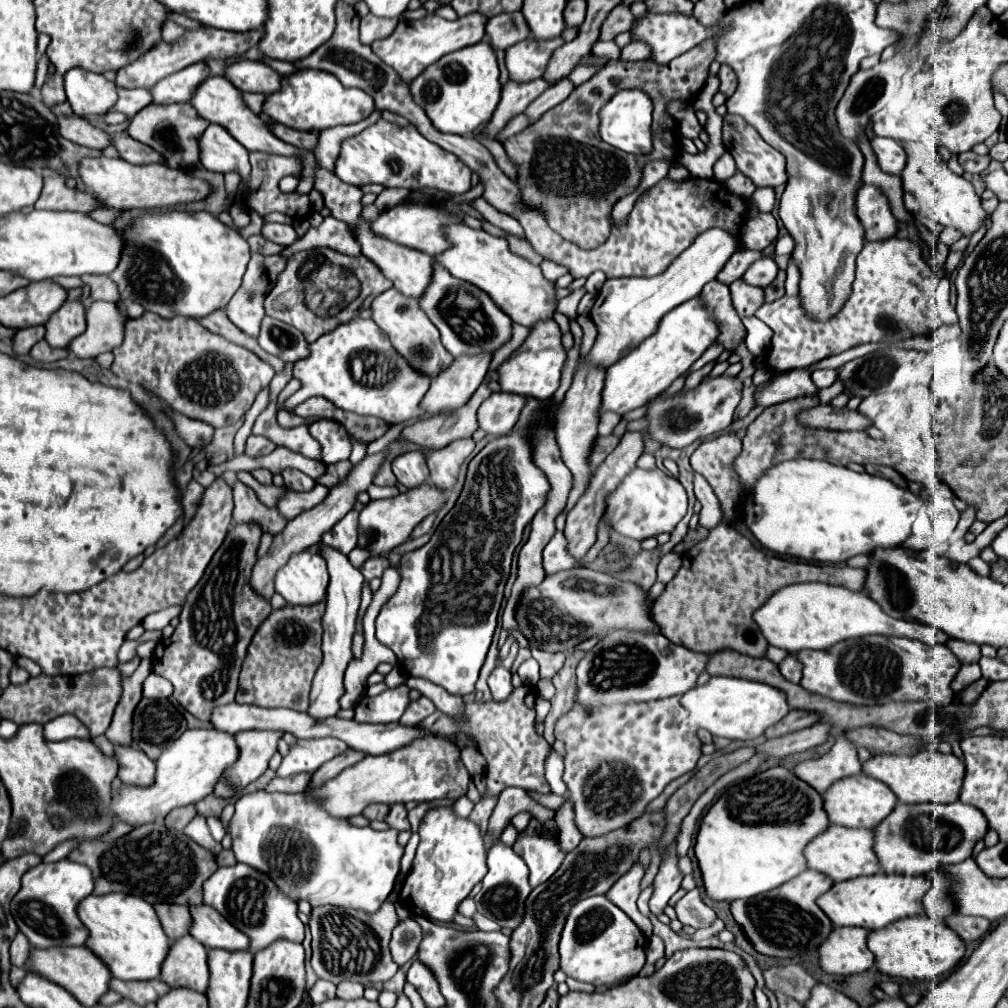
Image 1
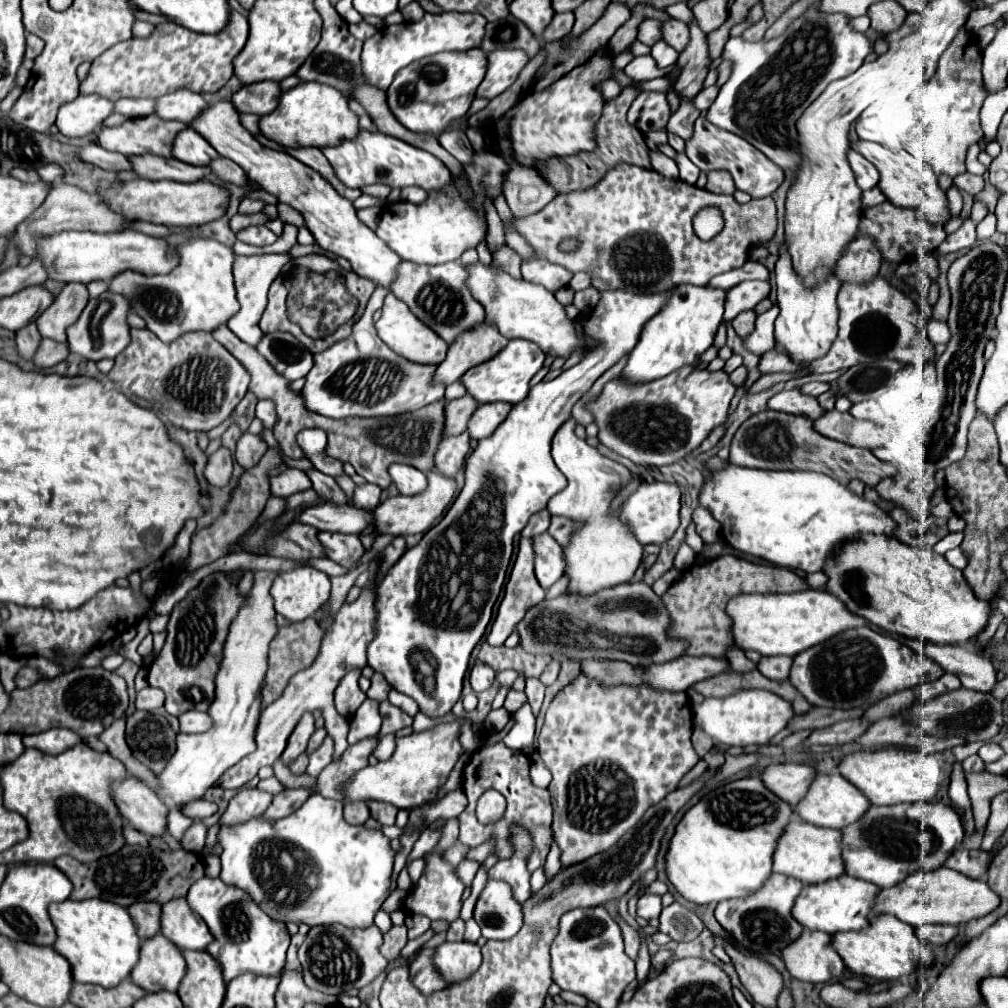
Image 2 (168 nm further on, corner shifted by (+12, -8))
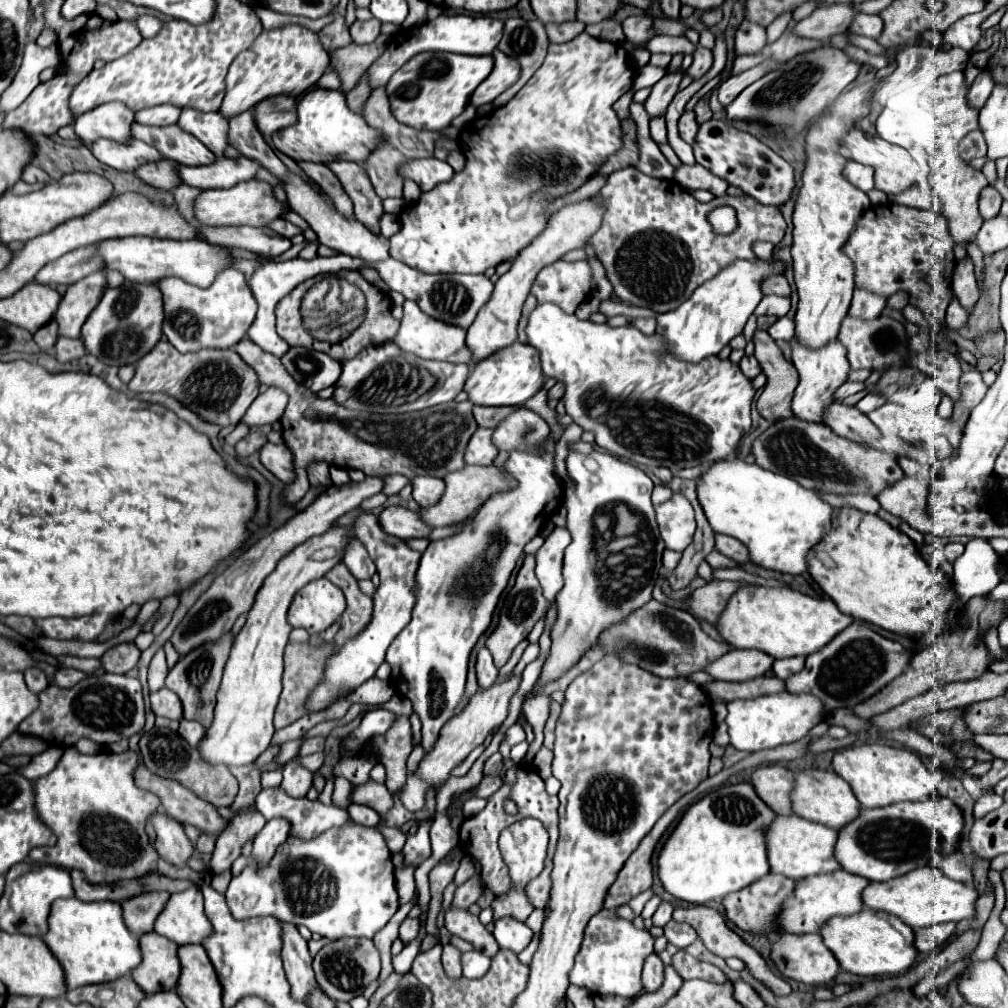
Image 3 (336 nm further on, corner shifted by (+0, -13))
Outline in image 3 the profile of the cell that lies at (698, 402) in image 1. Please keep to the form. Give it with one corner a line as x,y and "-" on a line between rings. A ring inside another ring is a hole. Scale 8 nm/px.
552,303
538,305
530,313
526,333
528,333
530,345
534,345
540,351
540,361
542,361
544,375
546,377
552,377
552,379
556,379
556,381
560,381
564,385
566,393
564,393
562,401
564,401
566,413
572,417
572,421
578,423
584,431
592,431
596,435
596,443
602,449
606,449
608,453
612,453
616,457
622,457
622,459
626,459
626,461
630,461
634,465
668,467
672,473
676,473
680,469
686,469
686,467
698,467
698,465
708,467
714,461
734,457
738,453
738,443
740,443
742,435
752,425
752,421
750,421
750,405
752,405
752,399
754,399
756,391
752,387
752,381
730,359
720,359
716,355
716,357
708,357
708,359
704,359
704,361
700,361
696,365
688,365
686,361
676,361
672,357
664,357
664,361
660,361
660,349
664,349
664,345
660,345
660,337
656,337
656,335
644,335
636,327
630,327
630,325
610,327
610,325
598,325
598,323
592,323
592,321
580,321
576,315
568,315
568,313
564,313
562,309
558,309

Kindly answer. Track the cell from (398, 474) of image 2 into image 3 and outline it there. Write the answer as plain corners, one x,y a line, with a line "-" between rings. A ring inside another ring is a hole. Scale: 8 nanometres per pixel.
428,475
412,479
412,487
414,487
412,491
414,501
424,509
436,505
444,493
444,481
436,477
428,477

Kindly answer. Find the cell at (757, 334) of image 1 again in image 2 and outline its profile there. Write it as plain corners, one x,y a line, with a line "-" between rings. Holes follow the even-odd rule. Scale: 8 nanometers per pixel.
773,304
768,311
758,316
754,332
750,332
748,336
742,338
742,344
748,352
754,352
756,356
762,356
764,352
774,348
774,320
779,313
778,305

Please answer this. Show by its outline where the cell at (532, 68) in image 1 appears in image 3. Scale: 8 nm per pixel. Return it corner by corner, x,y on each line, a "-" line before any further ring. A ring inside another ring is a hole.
500,49
492,53
494,57
494,69
492,73
476,87
476,93
472,93
470,105
480,107
484,103
492,103
502,91
512,87
520,77
520,65
516,59
504,55

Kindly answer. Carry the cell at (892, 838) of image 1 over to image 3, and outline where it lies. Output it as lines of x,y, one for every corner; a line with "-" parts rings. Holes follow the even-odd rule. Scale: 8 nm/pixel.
946,797
896,803
884,809
860,809
858,817
838,831
836,859
848,873
868,881
888,881
930,863
934,853
952,853
964,827
962,811

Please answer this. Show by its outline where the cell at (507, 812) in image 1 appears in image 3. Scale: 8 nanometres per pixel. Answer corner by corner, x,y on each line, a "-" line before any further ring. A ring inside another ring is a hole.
478,875
470,877
464,885
460,885
454,893
454,899
452,899
452,907
458,907
458,909
468,909
472,903
476,903
476,899
482,895
484,891
484,885
480,881

